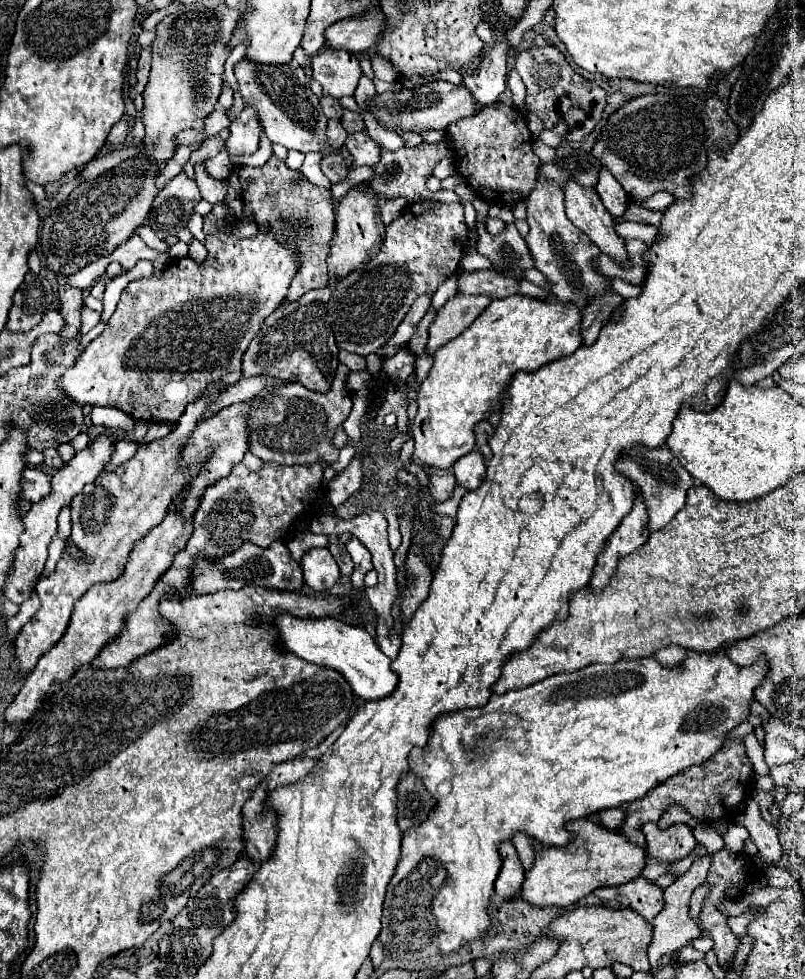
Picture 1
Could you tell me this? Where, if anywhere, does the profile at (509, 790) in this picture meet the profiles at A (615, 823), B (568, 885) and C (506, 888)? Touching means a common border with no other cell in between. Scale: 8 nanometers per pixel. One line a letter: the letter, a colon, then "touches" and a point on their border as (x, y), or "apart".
A: touches (608, 808)
B: touches (568, 830)
C: touches (500, 865)

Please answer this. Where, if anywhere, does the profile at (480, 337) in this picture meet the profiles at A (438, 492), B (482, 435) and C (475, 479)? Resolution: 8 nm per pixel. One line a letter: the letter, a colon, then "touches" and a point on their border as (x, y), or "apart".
A: touches (437, 467)
B: touches (474, 433)
C: touches (460, 457)

